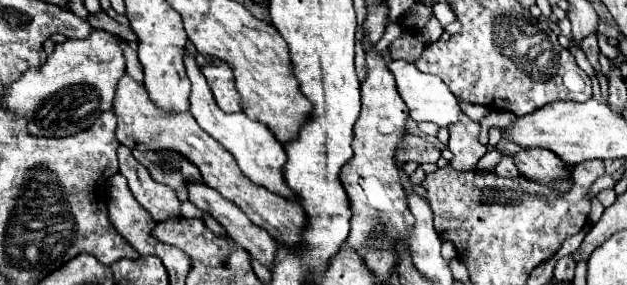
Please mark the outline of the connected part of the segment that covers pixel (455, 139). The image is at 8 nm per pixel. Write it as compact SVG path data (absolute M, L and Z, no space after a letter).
M459 113L459 123L449 127L449 145L455 159L451 165L459 171L471 171L477 167L477 161L487 151L485 145L479 143L479 121L469 119L465 113Z

